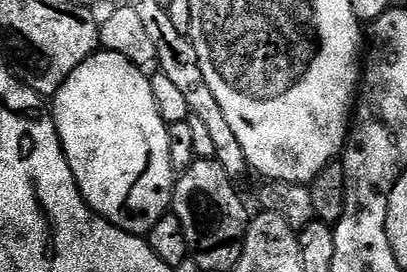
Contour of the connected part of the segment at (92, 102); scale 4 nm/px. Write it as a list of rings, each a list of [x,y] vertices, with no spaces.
[[[98,51],[94,53],[92,57],[88,57],[79,67],[75,67],[75,71],[71,71],[71,75],[62,83],[60,89],[57,90],[55,96],[52,98],[51,112],[53,122],[57,128],[57,134],[61,140],[61,146],[65,152],[65,158],[71,167],[71,171],[75,175],[75,183],[79,187],[83,199],[89,204],[90,209],[92,209],[98,217],[101,217],[104,221],[109,221],[123,231],[136,233],[138,235],[147,235],[155,227],[155,223],[159,223],[159,219],[163,219],[170,212],[173,203],[175,174],[173,164],[171,163],[169,125],[165,123],[163,115],[160,114],[159,107],[156,105],[150,78],[146,76],[146,74],[143,75],[141,73],[144,72],[142,72],[138,66],[131,64],[127,59],[123,59],[123,55],[115,55],[108,51]]]

